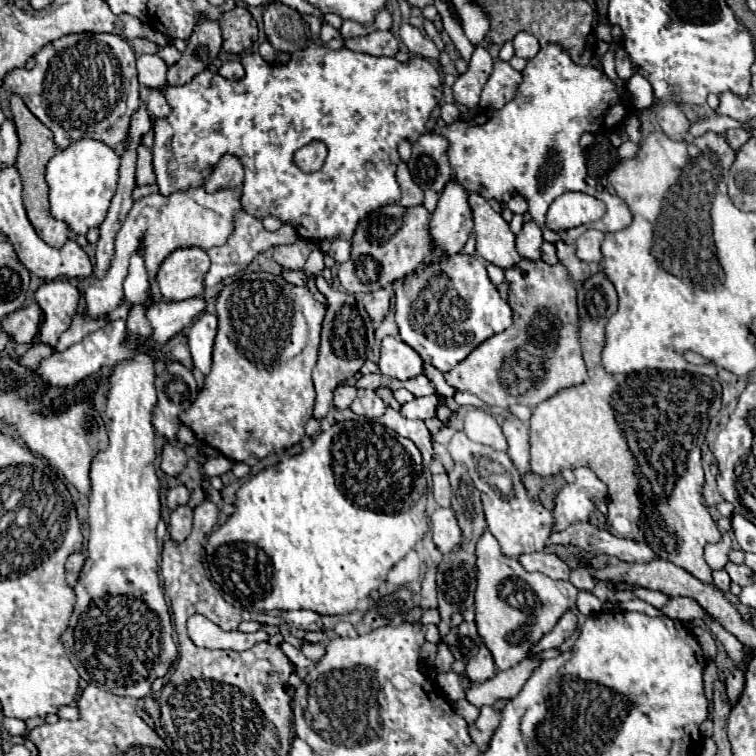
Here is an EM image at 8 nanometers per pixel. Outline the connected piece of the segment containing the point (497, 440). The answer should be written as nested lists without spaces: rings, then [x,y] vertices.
[[[469,408],[465,412],[463,430],[473,442],[479,442],[495,450],[503,450],[503,452],[507,450],[507,442],[505,442],[505,436],[501,432],[497,418],[483,408]]]

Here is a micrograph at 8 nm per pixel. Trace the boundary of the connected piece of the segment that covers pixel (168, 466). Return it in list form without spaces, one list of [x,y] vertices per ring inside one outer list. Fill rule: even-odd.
[[[165,444],[163,452],[161,452],[161,470],[169,476],[177,476],[187,464],[187,456],[181,448],[173,446],[173,444]]]

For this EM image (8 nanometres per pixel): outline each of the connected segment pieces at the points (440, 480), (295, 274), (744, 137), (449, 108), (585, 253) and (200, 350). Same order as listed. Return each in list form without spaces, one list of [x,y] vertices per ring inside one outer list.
[[[437,474],[433,476],[433,496],[435,496],[435,502],[439,506],[449,506],[449,498],[451,498],[451,488],[449,488],[449,480],[447,480],[447,474]]]
[[[283,270],[281,276],[283,276],[287,282],[295,284],[295,286],[305,286],[305,284],[307,284],[307,278],[305,278],[305,274],[303,274],[301,270]]]
[[[739,128],[739,130],[727,130],[725,136],[727,136],[727,142],[731,144],[731,148],[735,148],[735,150],[741,148],[751,138],[751,134],[747,130],[743,130],[743,128]]]
[[[443,104],[441,106],[441,118],[445,124],[453,124],[455,120],[459,120],[459,108],[455,104]]]
[[[587,230],[583,236],[577,238],[577,258],[589,264],[601,262],[601,244],[603,244],[603,232]]]
[[[201,312],[187,328],[187,340],[189,340],[193,364],[203,374],[211,370],[211,350],[213,350],[215,334],[217,334],[217,316],[209,312]]]

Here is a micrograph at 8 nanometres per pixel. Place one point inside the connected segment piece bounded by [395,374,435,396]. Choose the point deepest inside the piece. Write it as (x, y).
(420, 386)

